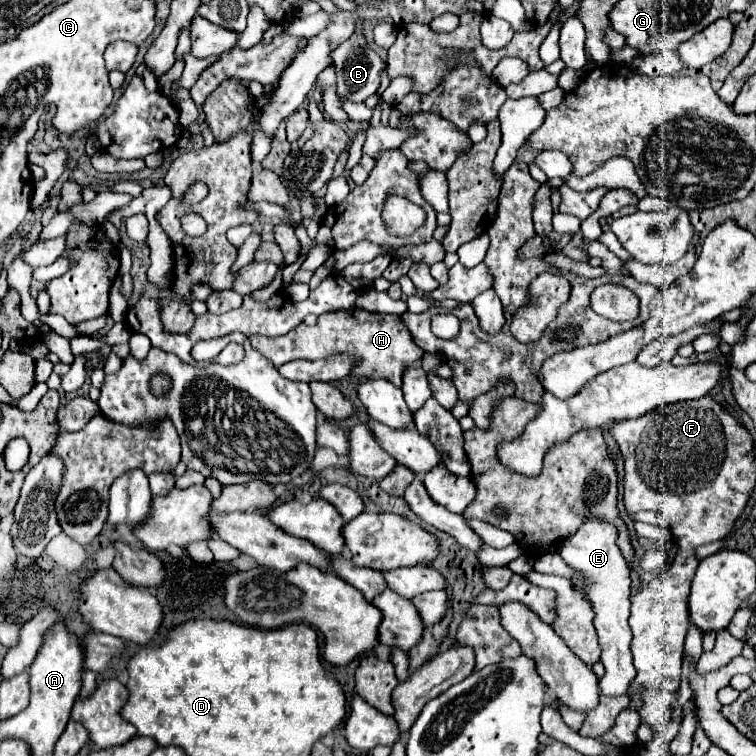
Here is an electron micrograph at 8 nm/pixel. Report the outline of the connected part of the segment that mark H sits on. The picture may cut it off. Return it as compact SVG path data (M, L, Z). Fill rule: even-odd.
M361 308L327 312L317 318L315 326L301 324L283 336L251 336L249 340L253 348L269 358L277 368L291 360L317 360L327 358L329 354L349 354L357 358L357 366L353 366L351 376L367 380L383 378L395 386L401 386L405 370L423 356L423 350L413 342L401 314L369 314Z

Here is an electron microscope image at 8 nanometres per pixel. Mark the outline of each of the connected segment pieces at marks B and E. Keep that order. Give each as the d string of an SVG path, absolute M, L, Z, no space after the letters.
M351 36L333 50L337 94L351 102L365 102L379 88L379 70L385 62L373 52L363 36Z
M585 518L581 528L565 538L559 546L561 558L575 570L579 570L587 580L589 586L583 590L587 592L589 600L593 602L595 612L595 630L599 634L599 646L603 650L601 662L605 666L605 676L599 678L599 696L623 696L629 692L629 686L635 678L635 666L631 656L631 630L629 630L629 566L617 546L617 530L609 526L603 518Z

